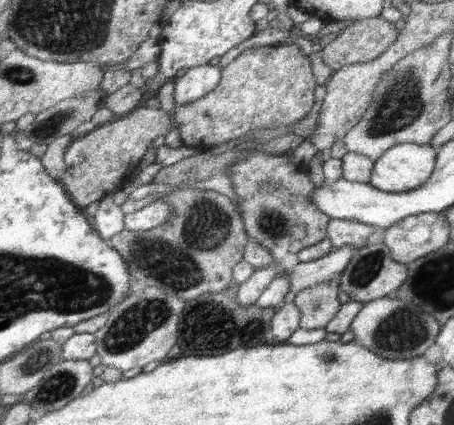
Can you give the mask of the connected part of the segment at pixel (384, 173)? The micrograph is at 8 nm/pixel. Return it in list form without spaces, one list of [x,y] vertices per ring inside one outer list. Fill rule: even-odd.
[[[430,144],[394,145],[374,161],[369,184],[390,193],[409,192],[432,175],[436,158]]]

